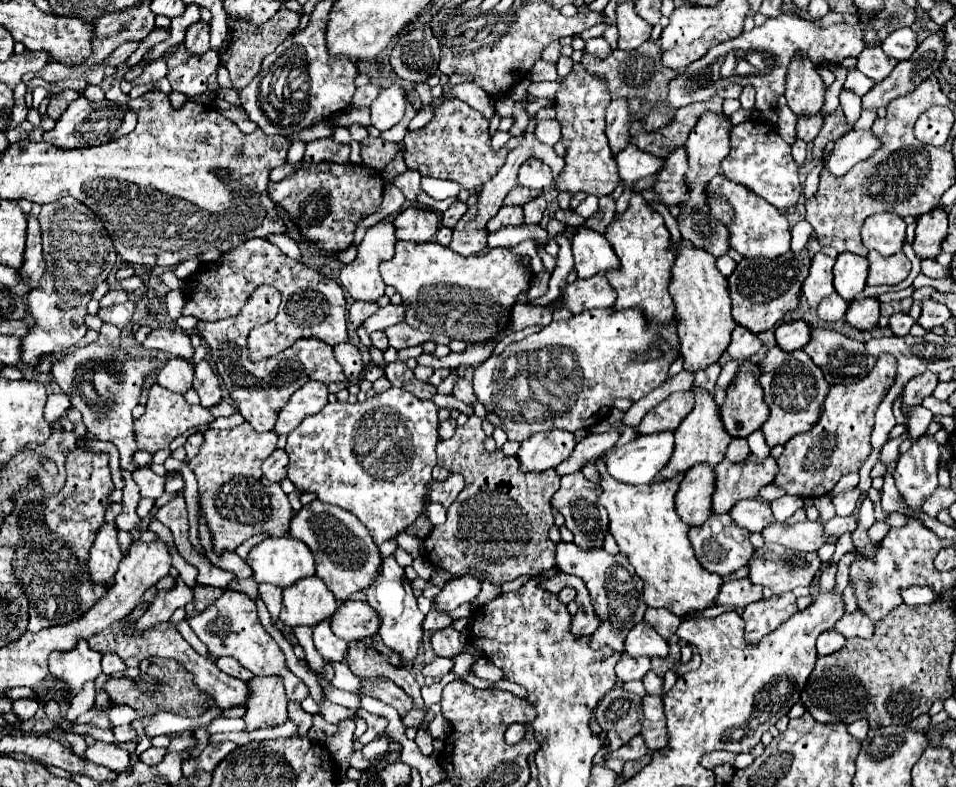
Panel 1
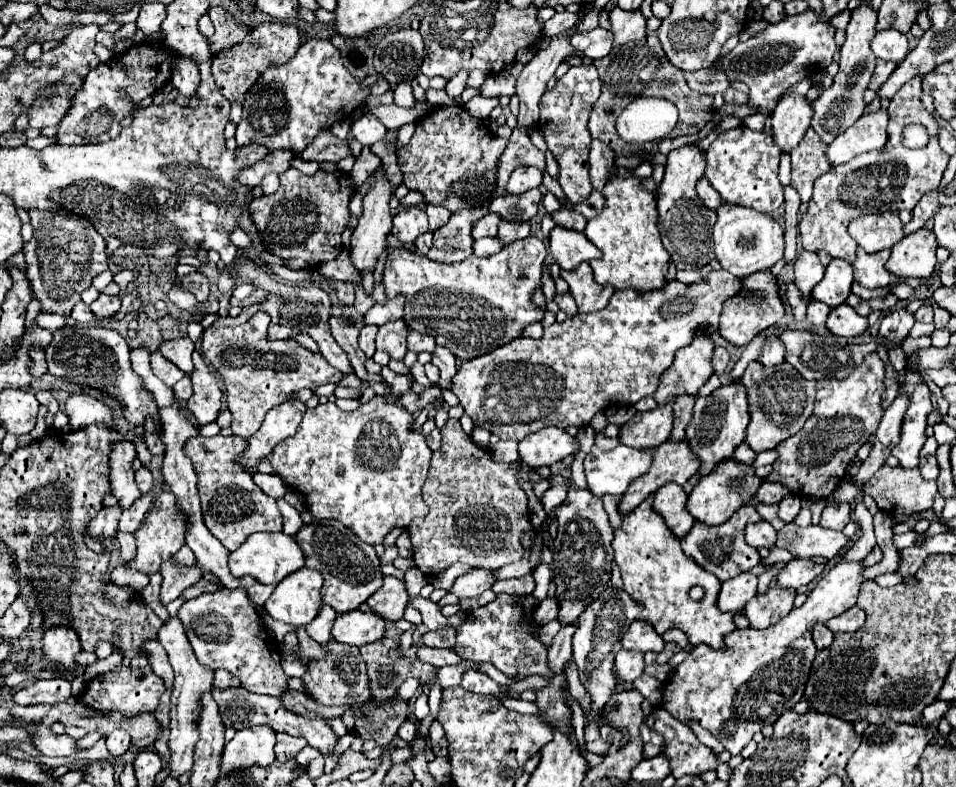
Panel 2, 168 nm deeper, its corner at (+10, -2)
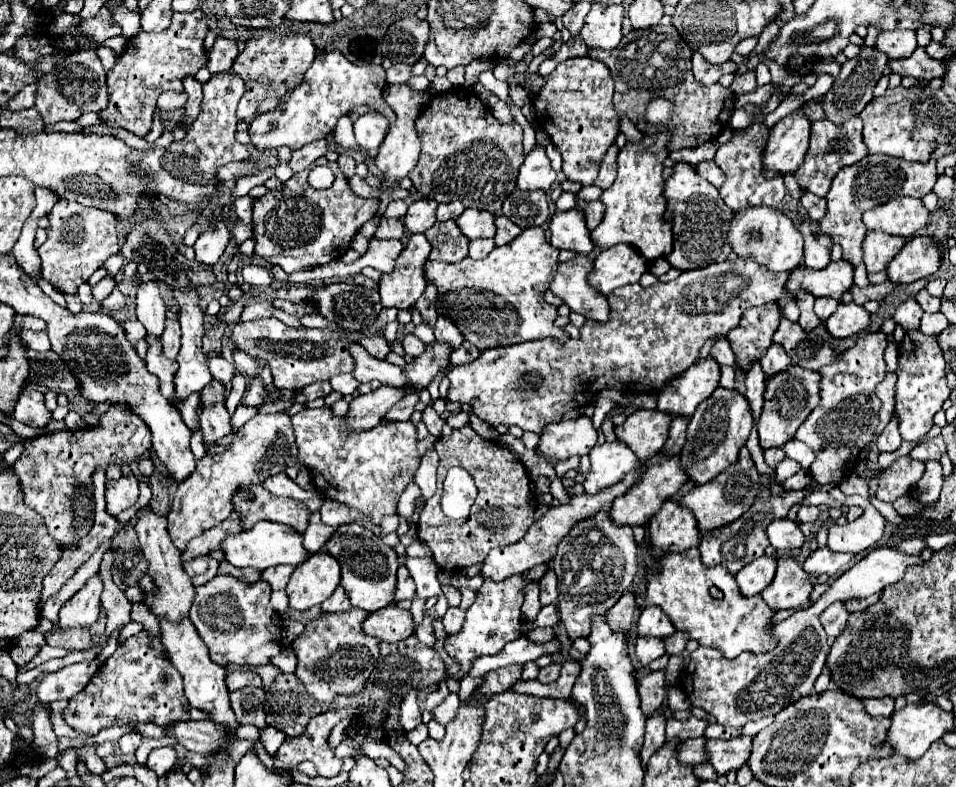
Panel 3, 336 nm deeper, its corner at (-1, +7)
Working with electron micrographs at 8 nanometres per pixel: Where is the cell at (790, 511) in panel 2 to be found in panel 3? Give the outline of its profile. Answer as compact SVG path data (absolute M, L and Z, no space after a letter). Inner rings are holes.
M801 506L797 516L801 522L815 522L819 516L819 506Z

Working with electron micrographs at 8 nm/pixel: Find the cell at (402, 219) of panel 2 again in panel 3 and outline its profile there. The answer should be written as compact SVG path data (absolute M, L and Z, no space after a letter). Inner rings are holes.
M417 200L409 206L407 216L405 216L405 226L411 234L423 234L427 232L435 222L435 210L437 210L437 202L435 200Z

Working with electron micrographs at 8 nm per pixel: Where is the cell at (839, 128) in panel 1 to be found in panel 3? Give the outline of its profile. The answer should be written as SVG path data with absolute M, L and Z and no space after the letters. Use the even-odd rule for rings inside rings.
M861 46L861 54L853 60L847 60L841 66L837 80L833 82L831 90L825 94L823 110L825 110L827 118L835 124L843 124L853 116L859 116L859 112L873 100L873 88L875 88L877 80L883 76L885 64L887 64L887 56L883 56L883 52L879 52L877 48Z

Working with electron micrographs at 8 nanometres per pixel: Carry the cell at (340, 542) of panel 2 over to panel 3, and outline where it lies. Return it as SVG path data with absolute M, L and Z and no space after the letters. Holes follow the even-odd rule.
M345 524L337 528L335 536L327 542L325 548L341 564L341 586L347 590L349 600L355 608L375 612L393 604L397 584L395 572L399 564L397 554L387 544L383 544L383 540L359 524Z

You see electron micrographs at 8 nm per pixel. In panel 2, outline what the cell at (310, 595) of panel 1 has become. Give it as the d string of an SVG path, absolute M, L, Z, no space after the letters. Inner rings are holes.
M304 567L300 573L292 573L288 581L276 585L274 593L264 603L264 609L276 621L284 621L294 627L308 625L322 607L320 587L320 573Z

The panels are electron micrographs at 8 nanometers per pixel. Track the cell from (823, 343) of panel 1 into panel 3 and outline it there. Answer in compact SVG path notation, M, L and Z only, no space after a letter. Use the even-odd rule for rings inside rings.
M781 316L781 324L773 336L773 342L781 344L791 360L801 368L819 370L837 358L827 342L817 338L813 332L803 332L797 322L789 322L785 316Z

